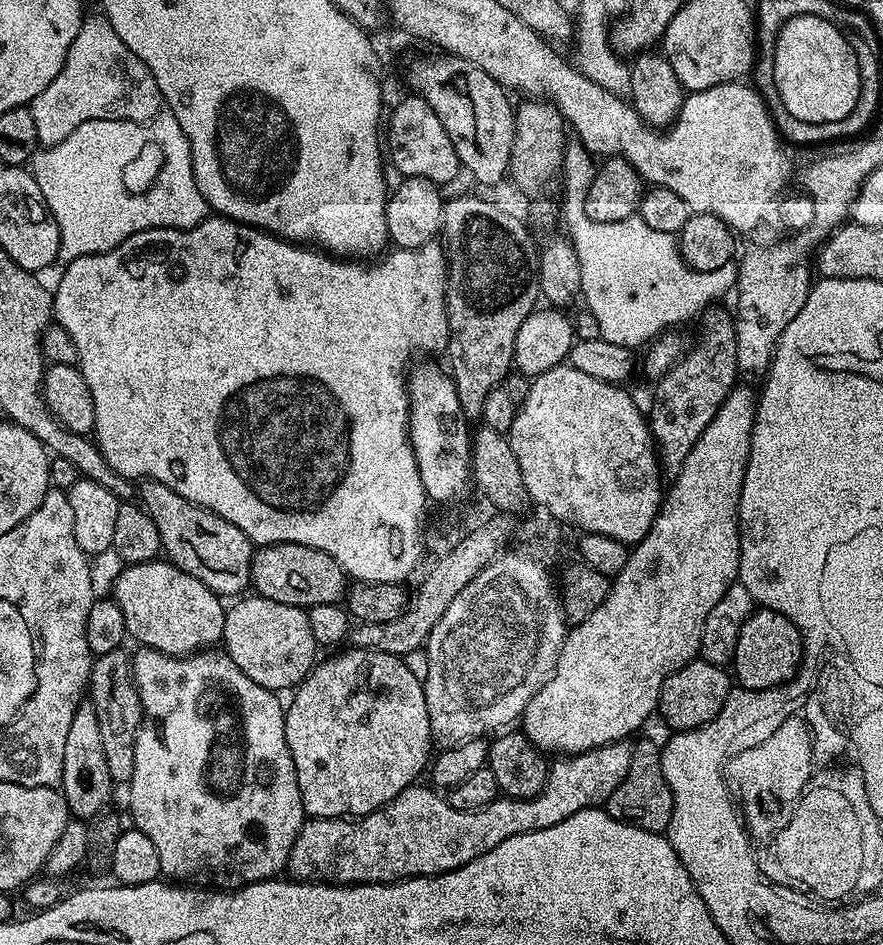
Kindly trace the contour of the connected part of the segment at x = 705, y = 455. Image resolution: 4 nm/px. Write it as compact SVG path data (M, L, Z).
M743 386L733 388L729 396L722 402L718 414L714 414L710 426L706 426L706 430L702 430L698 442L694 442L690 454L686 454L686 458L680 464L678 471L675 473L675 476L677 475L676 481L673 482L672 489L669 492L667 489L660 506L660 512L656 516L656 521L650 526L648 533L629 551L626 566L622 566L622 570L611 581L606 594L606 602L602 602L602 606L598 606L598 610L594 610L594 614L590 614L590 618L586 618L586 622L575 625L565 635L564 645L558 654L556 669L552 671L552 675L549 676L547 682L536 691L534 698L530 698L522 717L524 735L528 737L530 743L535 744L537 748L545 753L575 754L586 750L594 750L598 746L613 744L619 740L628 740L631 737L631 732L638 731L657 711L660 703L662 682L666 682L666 678L670 674L674 674L689 660L697 659L700 651L702 630L706 622L706 614L710 614L710 610L714 610L715 604L718 603L718 598L722 598L722 594L726 594L726 590L731 584L737 583L740 575L740 495L742 494L742 482L746 474L746 466L750 458L757 401L757 397L750 389L743 388Z

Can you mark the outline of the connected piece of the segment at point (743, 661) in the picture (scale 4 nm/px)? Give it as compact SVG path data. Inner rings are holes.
M757 607L751 618L740 627L734 661L734 680L739 687L757 692L779 688L800 671L804 659L804 638L794 621L781 612Z

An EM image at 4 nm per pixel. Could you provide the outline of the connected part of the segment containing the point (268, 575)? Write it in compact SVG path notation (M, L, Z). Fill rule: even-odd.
M266 544L257 547L252 554L251 587L255 595L265 596L274 602L286 602L305 610L322 606L322 602L338 604L345 599L349 583L342 566L338 566L330 554L314 546Z

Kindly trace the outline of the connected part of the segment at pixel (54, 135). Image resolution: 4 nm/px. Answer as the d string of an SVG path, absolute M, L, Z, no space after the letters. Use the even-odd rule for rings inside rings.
M96 14L81 19L78 34L66 54L66 62L62 70L58 70L58 78L34 97L30 107L37 141L44 148L52 148L78 130L82 122L129 120L147 124L160 115L162 97L146 62L114 34L114 26L110 26L104 15Z

